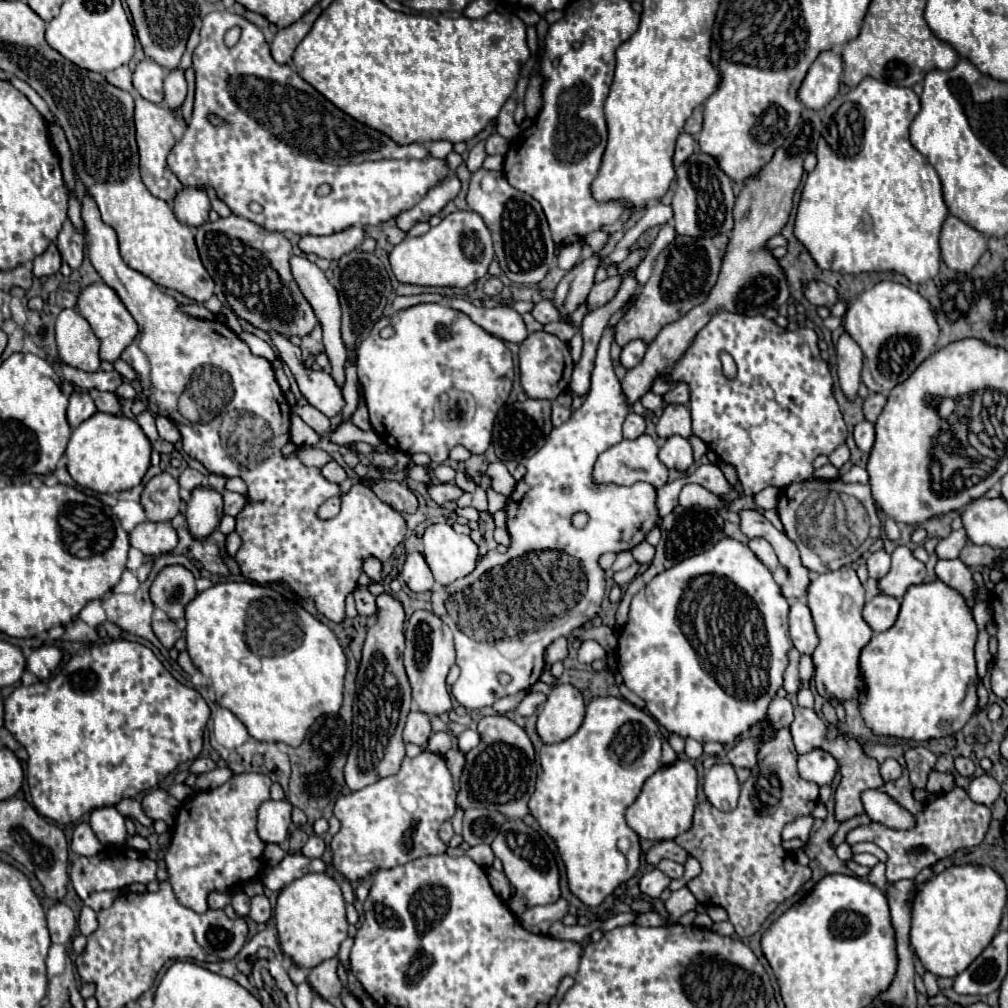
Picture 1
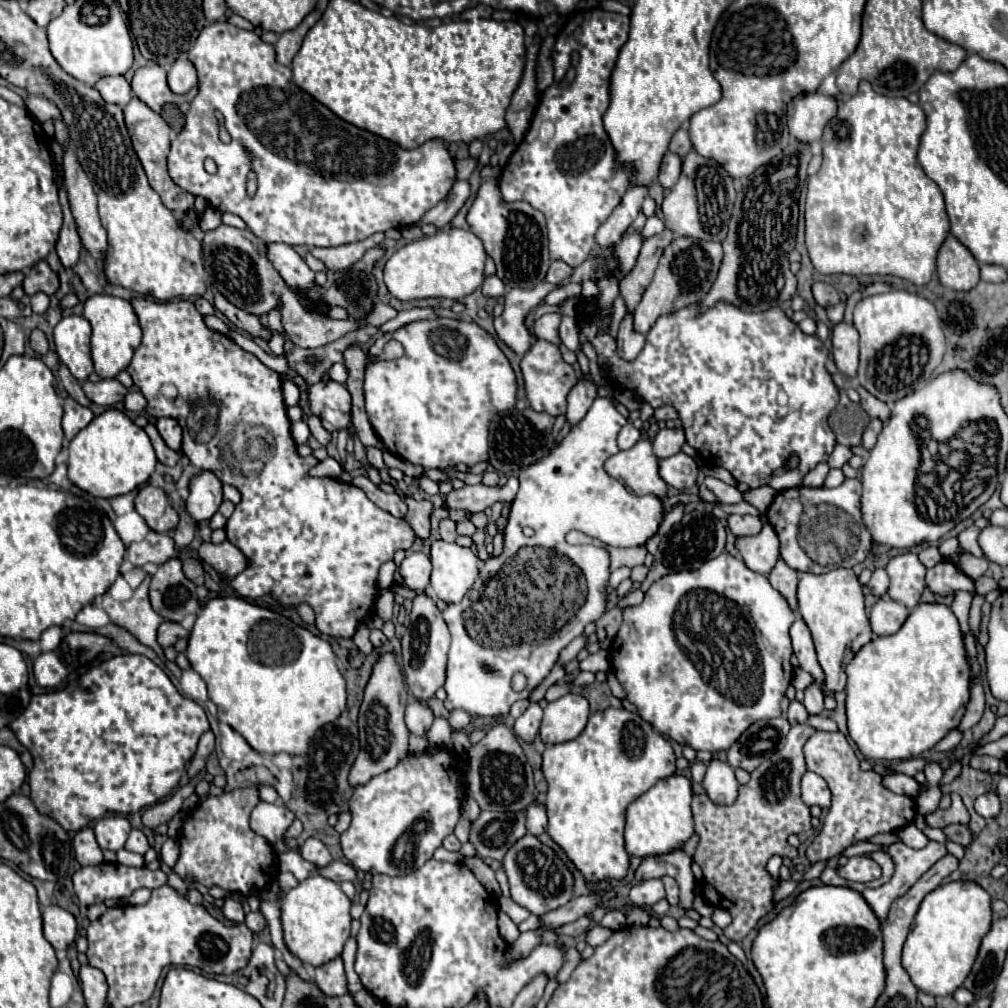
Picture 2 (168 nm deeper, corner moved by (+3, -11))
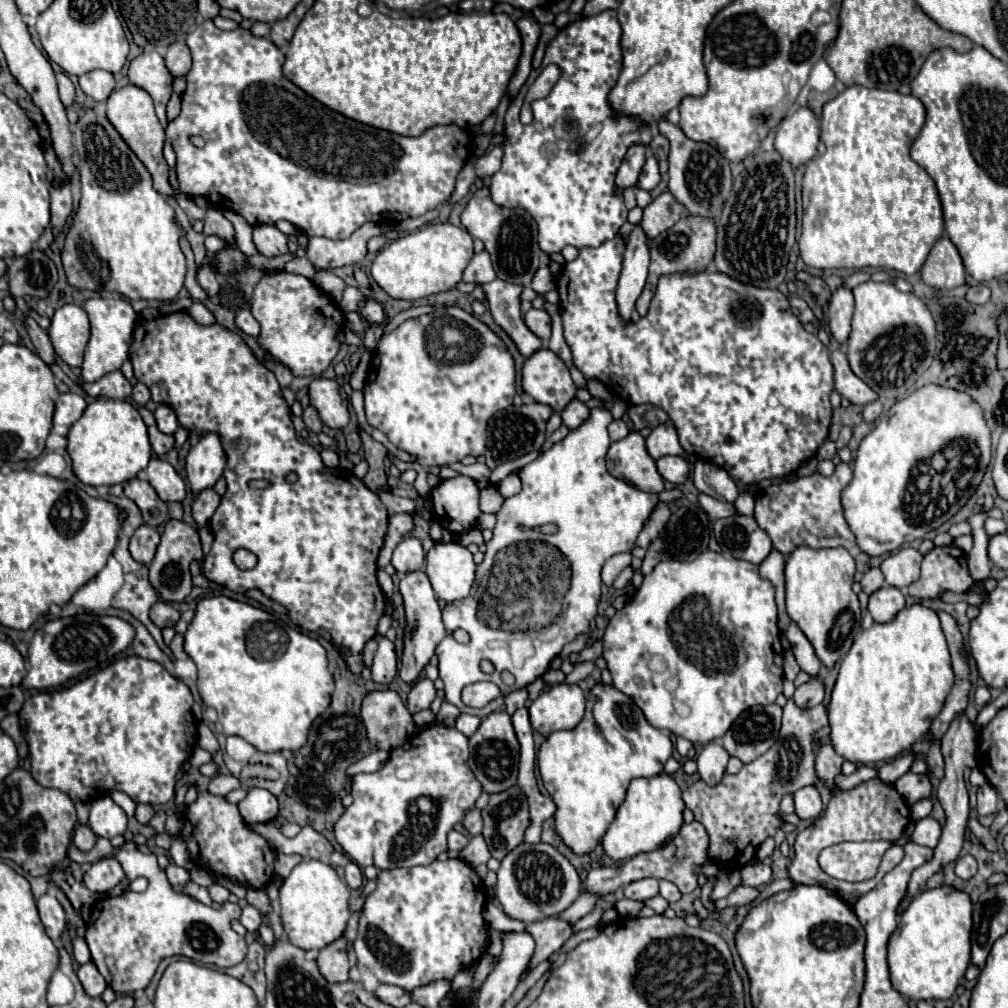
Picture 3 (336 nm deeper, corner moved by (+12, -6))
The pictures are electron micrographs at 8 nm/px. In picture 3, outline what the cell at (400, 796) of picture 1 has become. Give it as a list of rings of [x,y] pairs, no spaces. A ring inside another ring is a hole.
[[[431,724],[421,734],[413,736],[413,744],[407,742],[401,748],[393,748],[389,760],[381,770],[373,774],[355,774],[351,780],[353,804],[341,814],[335,824],[335,838],[341,844],[343,852],[359,866],[377,866],[379,870],[401,868],[401,866],[419,866],[431,864],[441,852],[447,850],[447,832],[463,820],[465,812],[475,806],[475,800],[481,796],[481,784],[477,784],[473,772],[465,760],[469,758],[467,738],[455,728],[443,724]],[[419,798],[431,800],[431,812],[425,814],[419,808]]]

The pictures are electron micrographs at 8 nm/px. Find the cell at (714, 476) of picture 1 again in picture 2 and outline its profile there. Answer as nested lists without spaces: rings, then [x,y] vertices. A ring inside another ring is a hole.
[[[706,477],[702,481],[700,497],[708,499],[708,501],[720,501],[720,503],[726,503],[726,505],[734,505],[734,503],[740,503],[744,499],[742,493],[736,487],[726,485],[724,481],[714,479],[714,477]]]

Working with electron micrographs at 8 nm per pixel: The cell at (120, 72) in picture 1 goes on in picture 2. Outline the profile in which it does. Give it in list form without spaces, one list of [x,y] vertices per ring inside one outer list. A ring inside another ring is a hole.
[[[102,77],[102,81],[98,81],[94,89],[100,91],[106,103],[114,103],[120,107],[126,107],[128,101],[132,99],[130,83],[124,77]]]

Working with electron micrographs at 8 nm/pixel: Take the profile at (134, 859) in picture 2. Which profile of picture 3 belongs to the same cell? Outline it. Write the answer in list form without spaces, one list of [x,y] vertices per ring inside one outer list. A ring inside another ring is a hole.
[[[133,840],[125,842],[117,850],[115,858],[121,862],[125,874],[145,876],[149,880],[149,890],[145,890],[141,894],[125,892],[125,894],[115,896],[115,898],[103,898],[91,908],[91,918],[87,922],[85,940],[89,944],[93,964],[97,966],[101,976],[107,980],[107,984],[115,990],[115,994],[133,994],[137,990],[147,988],[147,984],[151,982],[151,978],[153,978],[153,974],[155,974],[155,970],[157,970],[157,966],[163,958],[187,956],[197,964],[215,964],[219,968],[235,966],[245,958],[247,942],[245,942],[243,936],[239,936],[231,928],[231,920],[241,916],[241,908],[237,904],[225,902],[221,910],[215,910],[211,906],[201,904],[199,900],[195,900],[191,896],[177,894],[173,890],[173,886],[169,884],[165,872],[159,868],[155,854],[143,854]]]

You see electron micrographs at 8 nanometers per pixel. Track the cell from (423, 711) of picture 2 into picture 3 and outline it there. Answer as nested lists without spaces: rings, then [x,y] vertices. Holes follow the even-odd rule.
[[[427,678],[425,680],[419,680],[411,688],[411,692],[407,696],[407,710],[411,714],[417,714],[421,710],[429,710],[433,698],[435,698],[435,686],[433,686],[433,682],[427,680]]]

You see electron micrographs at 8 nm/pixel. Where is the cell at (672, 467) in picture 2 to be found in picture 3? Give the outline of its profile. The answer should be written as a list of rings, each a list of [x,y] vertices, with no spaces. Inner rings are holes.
[[[663,456],[657,460],[659,474],[673,484],[683,484],[689,476],[689,464],[681,456]]]

